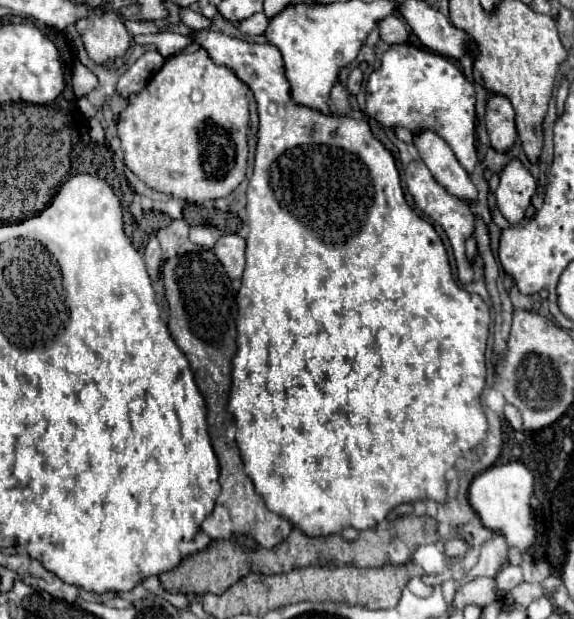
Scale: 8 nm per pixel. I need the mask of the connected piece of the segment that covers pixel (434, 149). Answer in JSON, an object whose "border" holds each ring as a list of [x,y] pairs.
{"border":[[[423,131],[415,135],[413,141],[421,153],[423,163],[441,187],[445,187],[453,197],[459,197],[467,205],[477,203],[477,189],[469,173],[463,171],[449,145],[437,133]]]}

